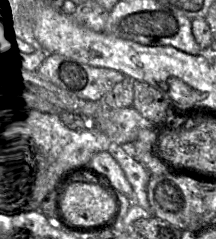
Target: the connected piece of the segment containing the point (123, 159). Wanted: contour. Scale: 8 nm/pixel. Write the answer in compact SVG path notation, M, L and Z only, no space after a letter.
M111 142L107 152L117 161L133 189L133 202L149 211L147 184L150 172L131 154L130 146L121 146Z

